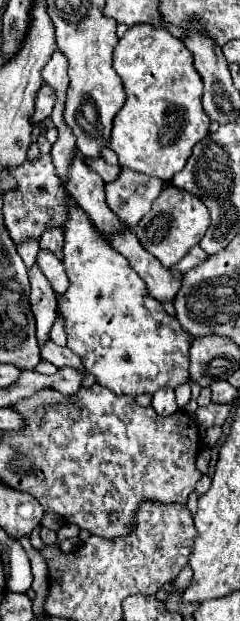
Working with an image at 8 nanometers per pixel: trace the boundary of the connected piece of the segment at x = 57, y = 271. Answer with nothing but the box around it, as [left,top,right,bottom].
[37,250,69,296]

